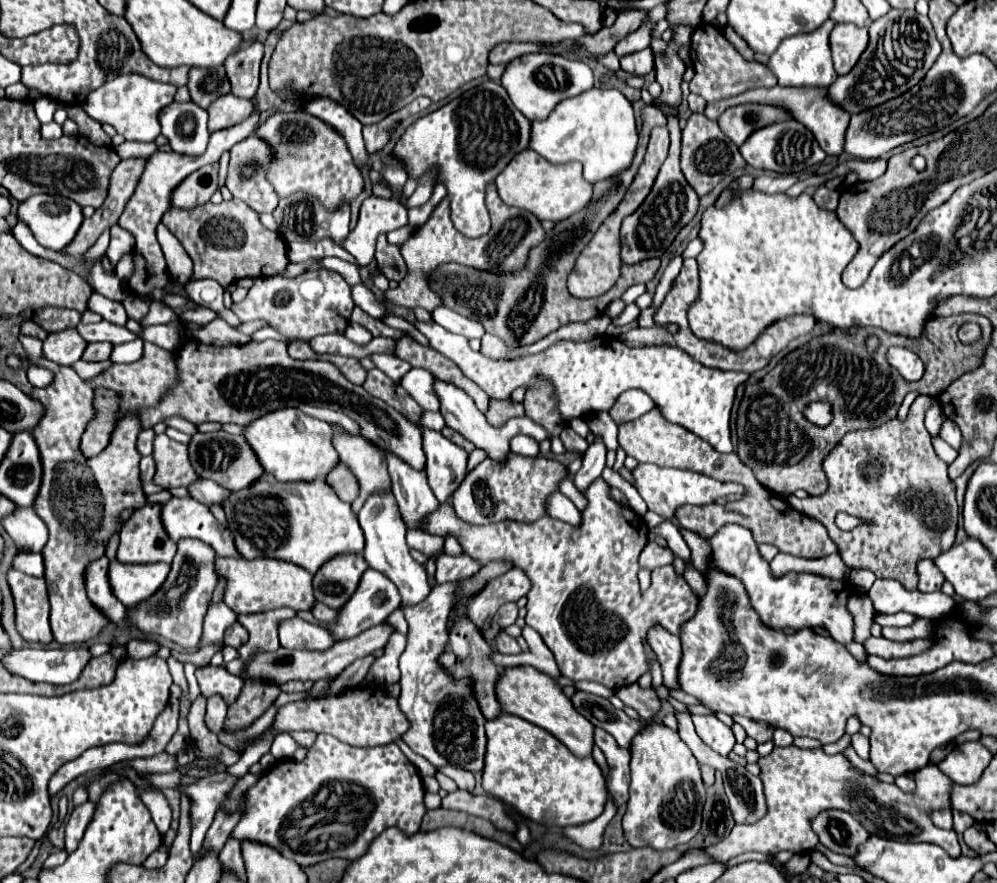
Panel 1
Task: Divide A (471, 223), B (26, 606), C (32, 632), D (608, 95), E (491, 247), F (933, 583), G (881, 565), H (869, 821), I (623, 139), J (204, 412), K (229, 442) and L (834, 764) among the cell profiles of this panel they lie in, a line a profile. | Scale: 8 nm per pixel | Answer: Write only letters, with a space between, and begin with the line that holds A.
A
B C
D I
E
F
G
H L
J
K

